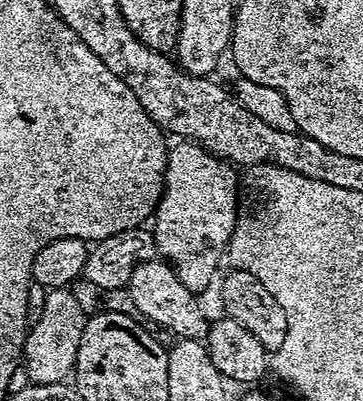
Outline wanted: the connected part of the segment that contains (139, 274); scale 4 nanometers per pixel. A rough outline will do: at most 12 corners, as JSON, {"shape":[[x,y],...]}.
{"shape":[[158,257],[132,269],[143,320],[178,339],[205,340],[199,296]]}

